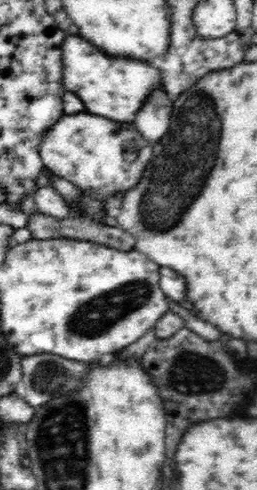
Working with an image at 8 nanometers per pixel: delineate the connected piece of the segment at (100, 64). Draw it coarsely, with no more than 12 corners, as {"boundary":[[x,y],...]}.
{"boundary":[[63,40],[62,81],[87,113],[131,123],[163,88],[145,61]]}

